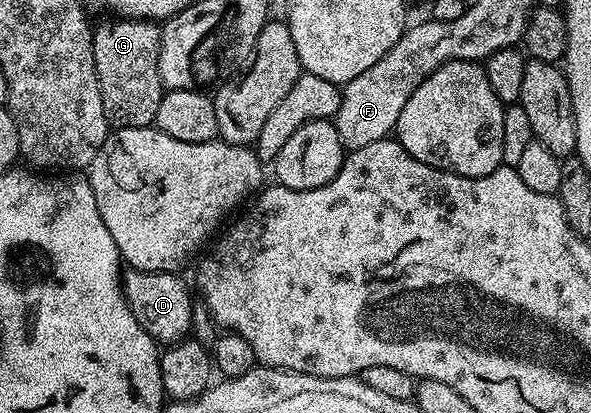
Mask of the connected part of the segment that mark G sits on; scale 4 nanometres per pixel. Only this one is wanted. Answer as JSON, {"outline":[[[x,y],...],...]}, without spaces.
{"outline":[[[123,17],[105,19],[101,26],[93,29],[93,54],[95,71],[99,79],[99,91],[103,99],[103,111],[110,126],[118,129],[127,127],[150,128],[156,122],[163,86],[159,75],[159,47],[161,46],[161,25],[149,19]]]}

